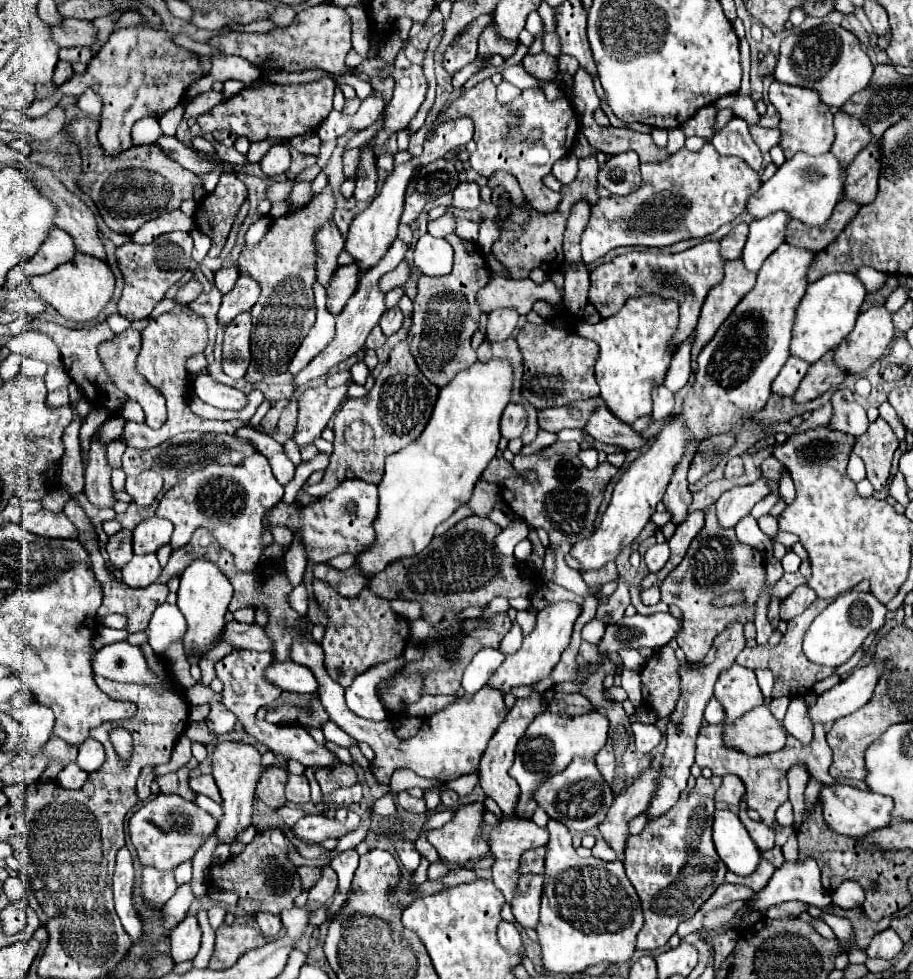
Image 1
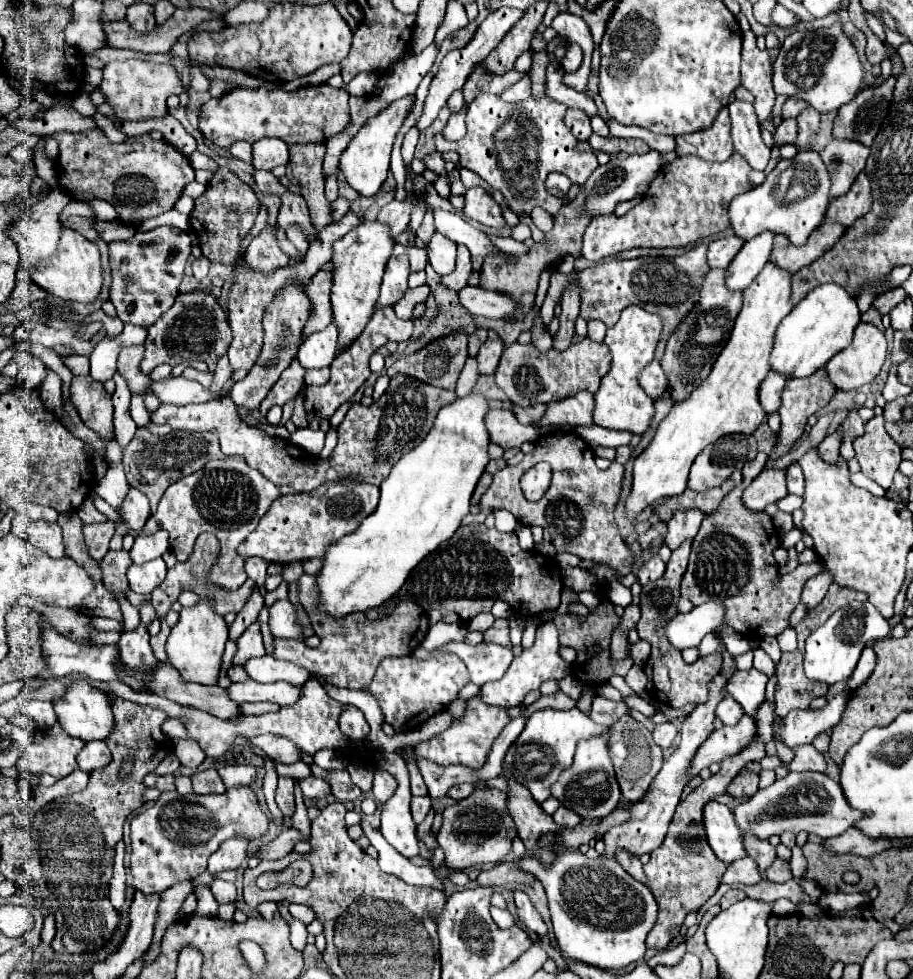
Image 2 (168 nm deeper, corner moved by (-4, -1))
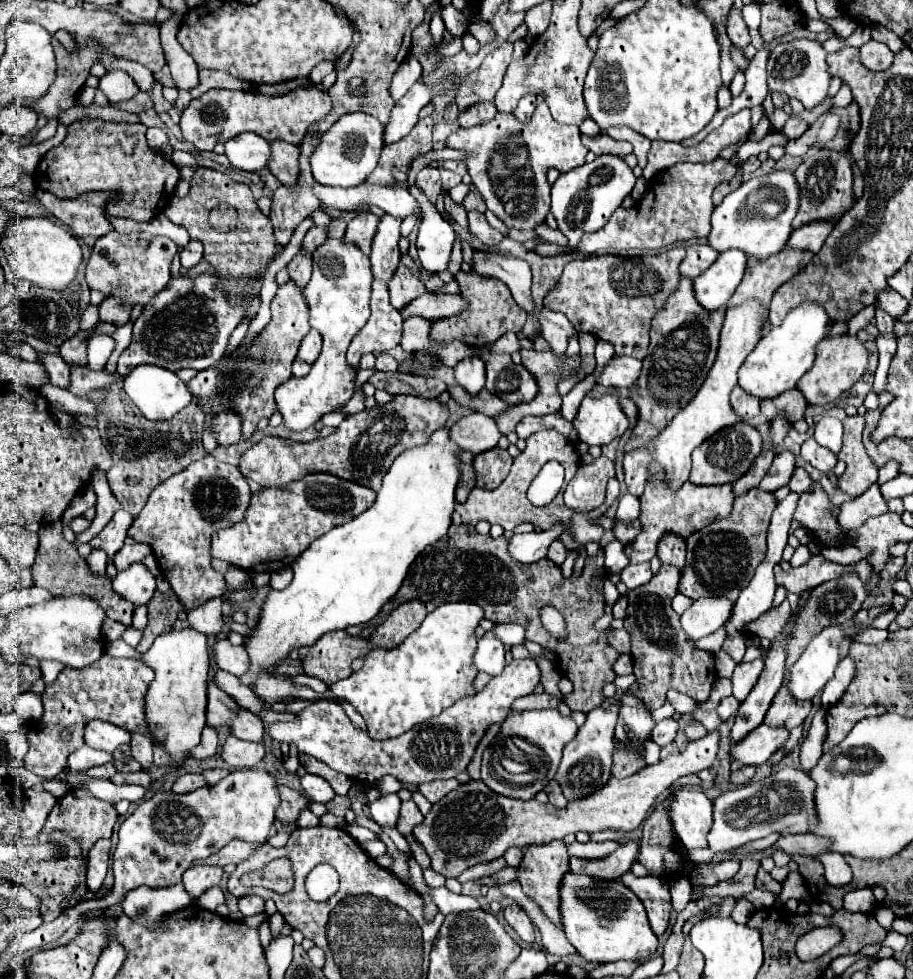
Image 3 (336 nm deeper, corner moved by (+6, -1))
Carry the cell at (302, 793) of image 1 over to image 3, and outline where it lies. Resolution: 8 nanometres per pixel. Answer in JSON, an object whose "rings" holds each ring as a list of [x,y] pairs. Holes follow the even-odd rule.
{"rings":[[[307,773],[305,777],[301,777],[301,785],[305,795],[315,803],[329,803],[335,797],[335,791],[331,789],[331,785],[319,775]]]}

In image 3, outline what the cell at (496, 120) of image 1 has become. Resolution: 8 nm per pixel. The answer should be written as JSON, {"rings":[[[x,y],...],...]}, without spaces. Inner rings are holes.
{"rings":[[[545,103],[537,105],[529,123],[521,123],[507,113],[497,113],[493,121],[481,123],[479,127],[455,131],[447,145],[467,151],[469,157],[465,163],[469,167],[469,175],[477,191],[483,195],[487,209],[507,227],[521,231],[533,231],[537,225],[545,223],[549,213],[549,167],[567,173],[573,167],[583,165],[587,155],[579,127],[555,123]]]}

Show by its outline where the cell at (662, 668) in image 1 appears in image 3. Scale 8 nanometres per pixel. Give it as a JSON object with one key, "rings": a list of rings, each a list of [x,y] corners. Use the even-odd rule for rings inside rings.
{"rings":[[[661,565],[661,571],[643,587],[627,593],[629,607],[625,617],[625,629],[631,635],[631,659],[637,681],[627,689],[629,695],[643,701],[647,709],[659,709],[665,703],[669,689],[685,693],[695,701],[705,701],[717,679],[715,657],[709,651],[695,647],[693,639],[687,639],[679,615],[671,609],[671,599],[677,595],[679,569]]]}

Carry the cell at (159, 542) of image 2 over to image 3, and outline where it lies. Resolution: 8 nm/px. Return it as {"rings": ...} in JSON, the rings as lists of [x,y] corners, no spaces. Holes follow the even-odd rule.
{"rings":[[[127,543],[113,559],[115,563],[115,569],[117,571],[125,571],[131,563],[137,563],[141,561],[145,555],[151,553],[151,547],[145,545],[145,543]]]}

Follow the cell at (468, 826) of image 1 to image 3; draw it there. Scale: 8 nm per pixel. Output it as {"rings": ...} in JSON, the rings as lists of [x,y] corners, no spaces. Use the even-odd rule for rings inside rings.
{"rings":[[[707,733],[703,739],[691,741],[683,753],[669,755],[657,765],[647,765],[643,771],[637,771],[627,779],[611,777],[607,781],[607,787],[601,787],[587,799],[569,801],[565,809],[557,809],[551,803],[539,803],[535,799],[519,801],[495,795],[483,781],[469,781],[435,803],[425,819],[413,829],[413,837],[431,857],[431,869],[435,873],[441,873],[443,877],[457,877],[471,865],[489,863],[503,857],[509,847],[525,849],[531,845],[543,845],[555,839],[563,839],[567,833],[579,831],[633,831],[643,823],[647,809],[655,803],[655,799],[677,779],[709,769],[717,757],[717,749],[719,733]]]}

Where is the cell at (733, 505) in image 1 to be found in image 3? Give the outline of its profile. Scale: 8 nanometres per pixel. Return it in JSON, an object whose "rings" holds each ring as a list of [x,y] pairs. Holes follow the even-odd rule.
{"rings":[[[791,451],[777,453],[775,461],[773,461],[773,467],[763,477],[759,489],[763,489],[763,491],[777,491],[779,487],[789,483],[793,471],[795,471],[795,455]]]}

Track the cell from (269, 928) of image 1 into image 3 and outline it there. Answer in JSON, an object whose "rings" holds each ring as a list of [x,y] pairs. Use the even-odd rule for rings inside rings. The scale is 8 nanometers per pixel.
{"rings":[[[245,895],[239,899],[239,911],[243,915],[257,915],[263,913],[263,899],[257,895]]]}

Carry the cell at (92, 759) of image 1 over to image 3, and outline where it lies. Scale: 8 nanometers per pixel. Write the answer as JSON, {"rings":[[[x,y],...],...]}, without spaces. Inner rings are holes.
{"rings":[[[83,745],[81,749],[77,749],[77,751],[73,751],[73,753],[69,755],[67,769],[69,769],[69,771],[87,771],[87,769],[91,769],[91,767],[105,765],[105,763],[111,763],[111,761],[113,761],[113,755]]]}

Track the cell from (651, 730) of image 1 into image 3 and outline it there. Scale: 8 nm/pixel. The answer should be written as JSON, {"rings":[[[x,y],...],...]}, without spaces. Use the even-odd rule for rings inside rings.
{"rings":[[[663,719],[653,729],[653,741],[659,747],[665,747],[665,745],[669,745],[675,739],[677,731],[679,731],[679,723],[675,719]]]}

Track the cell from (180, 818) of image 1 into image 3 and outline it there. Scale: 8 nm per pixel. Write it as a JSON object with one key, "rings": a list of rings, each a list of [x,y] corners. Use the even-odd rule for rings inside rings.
{"rings":[[[253,767],[237,769],[223,777],[217,785],[197,789],[193,793],[155,793],[143,801],[119,827],[119,843],[113,853],[115,885],[103,899],[95,899],[95,909],[107,909],[123,899],[123,895],[139,885],[167,887],[181,883],[183,871],[195,859],[217,853],[233,839],[247,843],[265,843],[279,807],[277,779],[273,773]]]}

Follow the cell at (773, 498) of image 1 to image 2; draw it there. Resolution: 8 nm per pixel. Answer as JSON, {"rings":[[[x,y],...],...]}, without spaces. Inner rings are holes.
{"rings":[[[787,495],[787,497],[783,497],[783,499],[777,503],[777,507],[779,507],[781,511],[793,513],[795,509],[799,509],[799,507],[801,507],[801,503],[803,503],[803,499],[801,499],[801,497],[795,497],[795,495]]]}

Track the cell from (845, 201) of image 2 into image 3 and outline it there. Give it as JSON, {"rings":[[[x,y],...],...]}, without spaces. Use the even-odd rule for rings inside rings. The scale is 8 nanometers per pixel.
{"rings":[[[829,219],[829,221],[819,221],[819,223],[809,223],[805,227],[799,227],[791,233],[791,239],[787,241],[785,247],[791,249],[807,249],[811,253],[817,253],[821,249],[821,245],[825,243],[827,235],[831,233],[831,229],[835,227],[837,219]]]}

